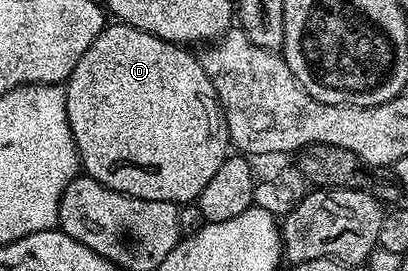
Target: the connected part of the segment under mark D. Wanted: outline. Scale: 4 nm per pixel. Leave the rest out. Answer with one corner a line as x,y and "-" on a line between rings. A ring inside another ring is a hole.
120,22
110,23
97,35
95,42
91,42
87,54
83,54
83,58
79,58
79,66
75,66
75,70
63,84
67,122
71,126
71,134
77,147
79,164
84,175
90,176
92,180
98,180
111,190
135,198
154,200
155,202
171,202
178,206
196,201
203,186
207,186
207,182
211,182
215,170
219,170
219,166
223,166
226,156
230,155
231,141
225,121
225,112
221,109
221,103
215,94
215,86
203,70
200,59
196,55
192,56
189,52
192,51
188,47
172,44
155,34
147,34
143,30
133,28
130,24

